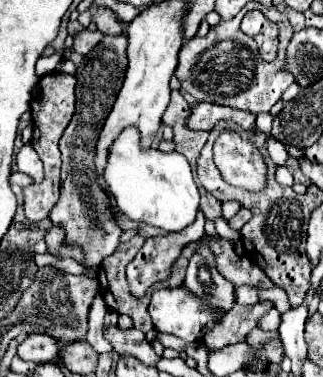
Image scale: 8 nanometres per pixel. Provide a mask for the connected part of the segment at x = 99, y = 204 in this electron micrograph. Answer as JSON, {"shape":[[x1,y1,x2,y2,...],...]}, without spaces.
{"shape":[[103,36,97,48,93,48,87,56,83,56,83,62,77,66,75,78,77,78,77,108,75,114,65,128,59,150,63,156,63,168,61,168,61,198,57,206,51,210,53,224,59,224,67,230,67,240,81,244,85,252,83,266,91,266,93,270,99,268,101,260,115,252,119,246,121,228,117,226,113,214,109,212,109,204,105,194,99,190,95,182,95,142,99,138,99,130,121,90,123,78,127,70,127,40,125,36]]}

